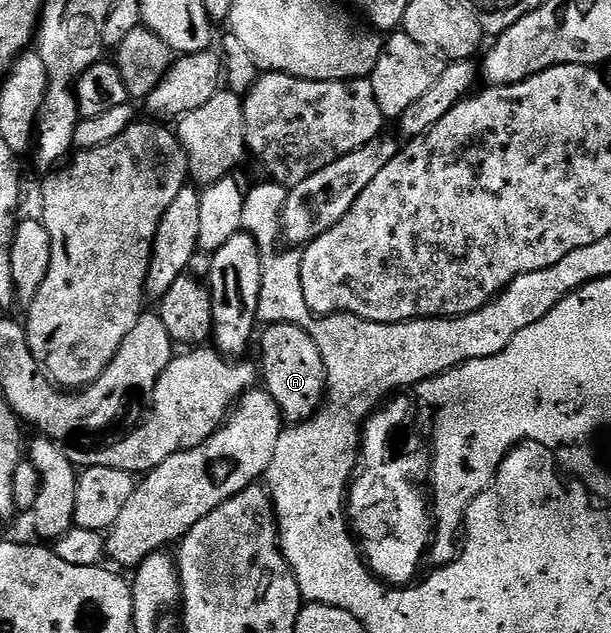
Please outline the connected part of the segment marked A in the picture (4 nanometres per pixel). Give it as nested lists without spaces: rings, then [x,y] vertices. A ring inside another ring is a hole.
[[[269,324],[262,329],[257,348],[258,344],[263,351],[262,383],[282,410],[284,421],[294,426],[311,419],[323,407],[327,390],[327,371],[321,350],[317,350],[317,342],[313,342],[306,330],[296,324]]]

